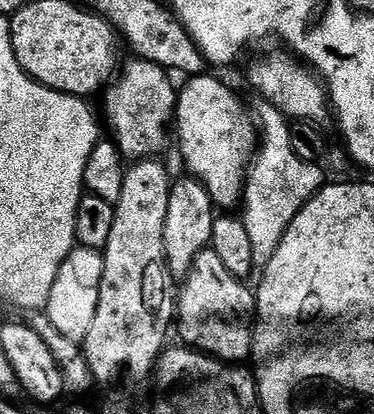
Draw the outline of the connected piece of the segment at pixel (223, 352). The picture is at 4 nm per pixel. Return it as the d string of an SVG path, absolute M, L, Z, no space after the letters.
M211 246L197 253L188 271L182 277L180 301L176 304L176 324L185 345L205 352L226 364L239 365L252 354L252 334L256 314L253 289L240 280L214 254Z

